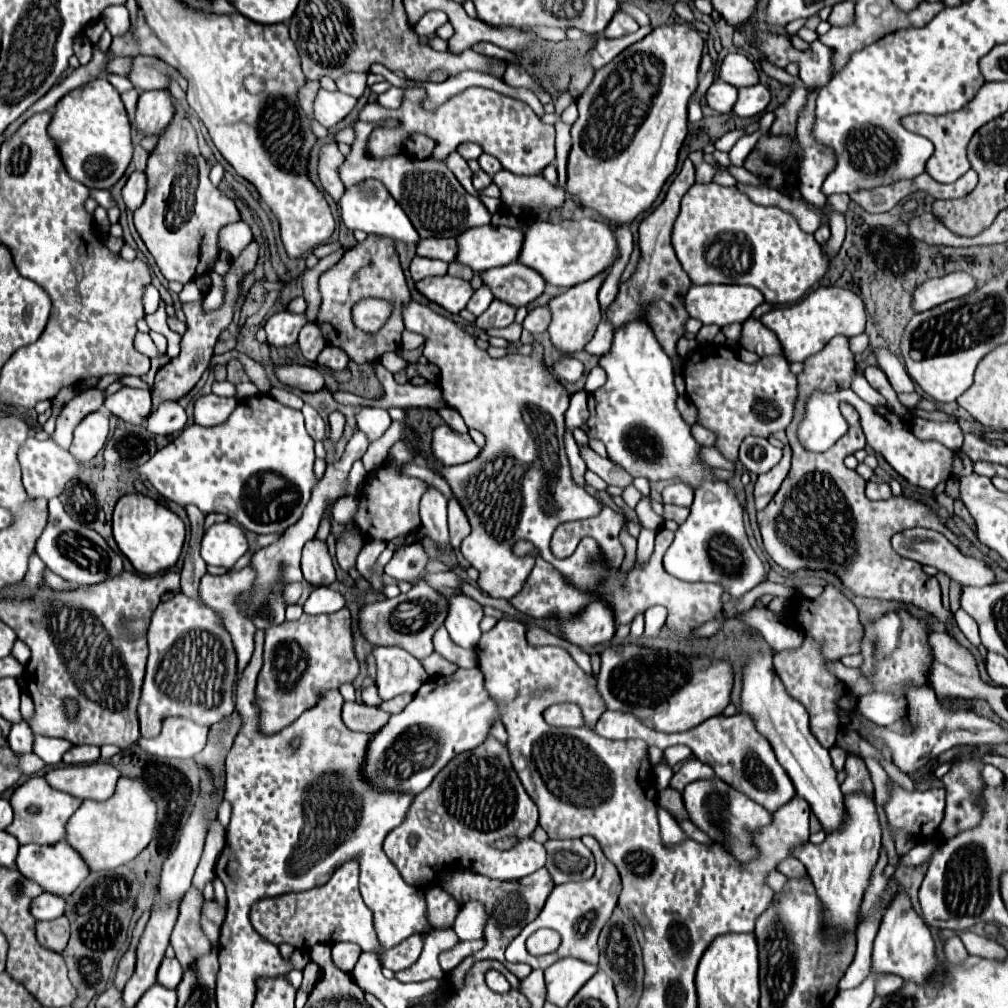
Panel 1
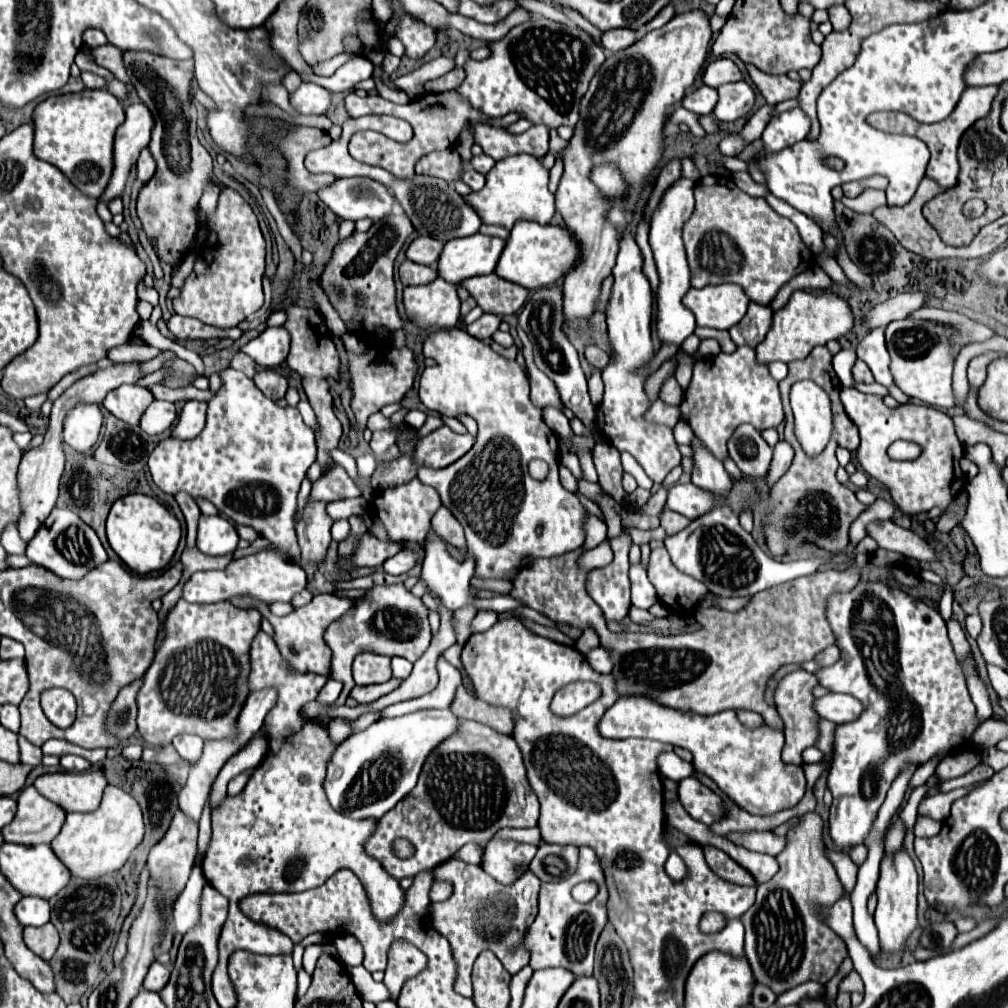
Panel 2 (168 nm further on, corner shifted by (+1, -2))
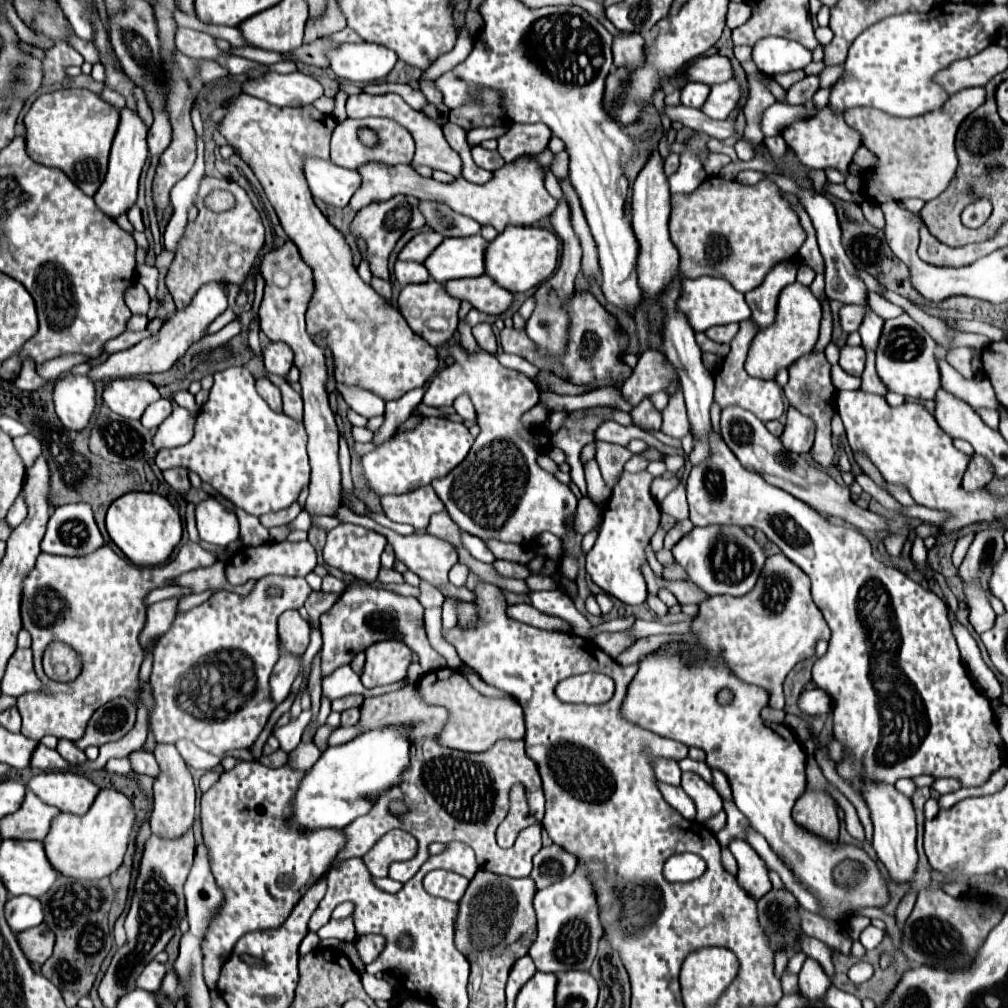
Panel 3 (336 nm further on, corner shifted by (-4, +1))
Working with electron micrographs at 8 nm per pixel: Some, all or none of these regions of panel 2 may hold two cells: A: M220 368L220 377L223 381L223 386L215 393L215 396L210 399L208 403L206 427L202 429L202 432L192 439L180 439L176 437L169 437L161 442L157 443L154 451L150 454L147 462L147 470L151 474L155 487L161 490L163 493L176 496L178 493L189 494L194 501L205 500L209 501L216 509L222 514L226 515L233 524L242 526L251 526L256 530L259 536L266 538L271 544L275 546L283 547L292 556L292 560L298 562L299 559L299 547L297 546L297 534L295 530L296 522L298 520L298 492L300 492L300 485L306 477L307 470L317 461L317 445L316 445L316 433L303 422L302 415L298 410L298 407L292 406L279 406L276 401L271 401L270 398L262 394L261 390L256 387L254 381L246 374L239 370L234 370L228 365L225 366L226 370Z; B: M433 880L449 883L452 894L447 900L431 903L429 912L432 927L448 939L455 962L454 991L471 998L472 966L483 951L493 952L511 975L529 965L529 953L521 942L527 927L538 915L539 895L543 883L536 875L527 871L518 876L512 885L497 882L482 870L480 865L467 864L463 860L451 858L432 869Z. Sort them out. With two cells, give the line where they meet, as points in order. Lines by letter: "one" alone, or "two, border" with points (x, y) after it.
A: one
B: one

